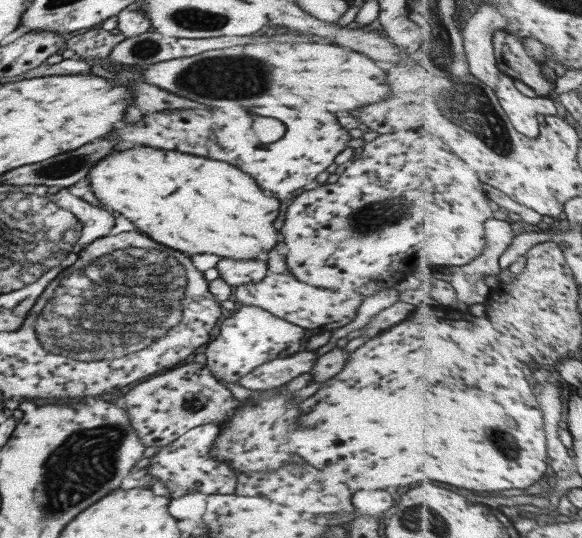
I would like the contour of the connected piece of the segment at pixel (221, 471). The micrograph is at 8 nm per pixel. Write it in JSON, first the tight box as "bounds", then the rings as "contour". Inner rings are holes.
{"bounds":[146,422,237,499],"contour":[[[213,422],[194,426],[170,444],[160,447],[158,452],[150,457],[150,463],[146,467],[148,474],[164,482],[170,499],[178,498],[190,490],[207,495],[229,495],[235,492],[237,473],[225,462],[211,458],[211,448],[215,445],[218,433],[218,426]]]}

